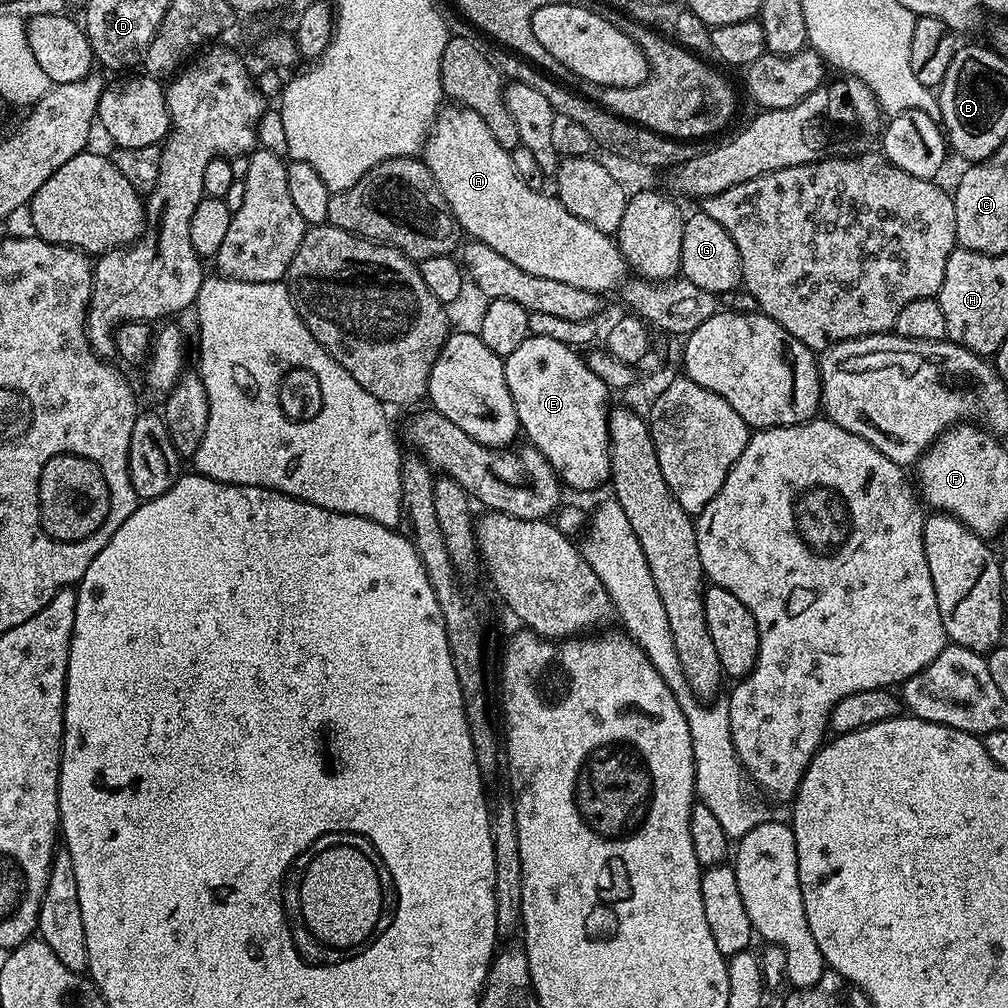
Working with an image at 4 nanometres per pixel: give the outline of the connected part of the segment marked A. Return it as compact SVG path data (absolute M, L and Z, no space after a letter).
M463 106L441 107L434 130L429 132L428 143L422 149L422 159L436 179L438 190L442 198L446 198L461 229L471 239L490 246L490 250L498 250L502 258L510 258L514 266L522 266L526 274L554 278L558 282L578 286L578 290L601 294L612 292L616 287L617 291L625 283L630 267L615 239L609 233L582 222L582 218L574 218L574 214L570 214L570 210L566 210L566 206L562 206L555 195L543 196L543 191L526 186L526 182L522 182L514 170L511 151L503 148L498 138L490 134L490 126L486 126L486 122L482 122L474 110Z

